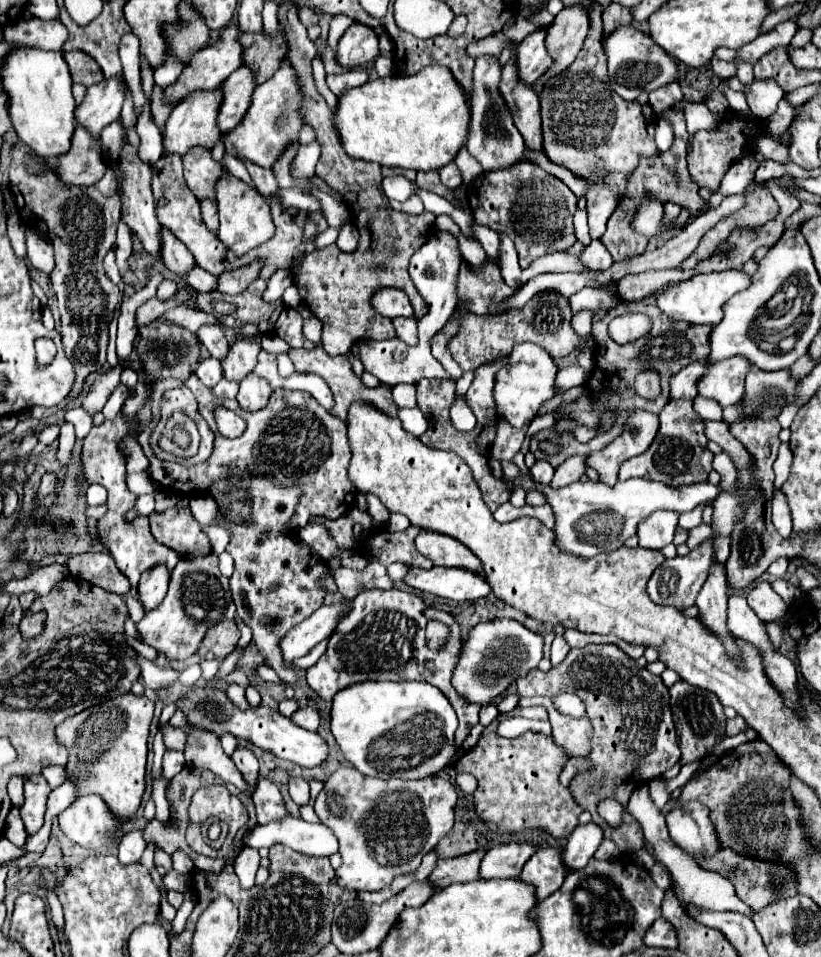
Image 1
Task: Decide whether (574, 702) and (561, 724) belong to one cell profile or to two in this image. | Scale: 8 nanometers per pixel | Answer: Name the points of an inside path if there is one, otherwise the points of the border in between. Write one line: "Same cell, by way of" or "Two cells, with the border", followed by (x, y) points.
Two cells, with the border (552, 698), (552, 701), (554, 702), (556, 709), (564, 713), (564, 715), (570, 715), (570, 717), (575, 718), (582, 718), (587, 716)

